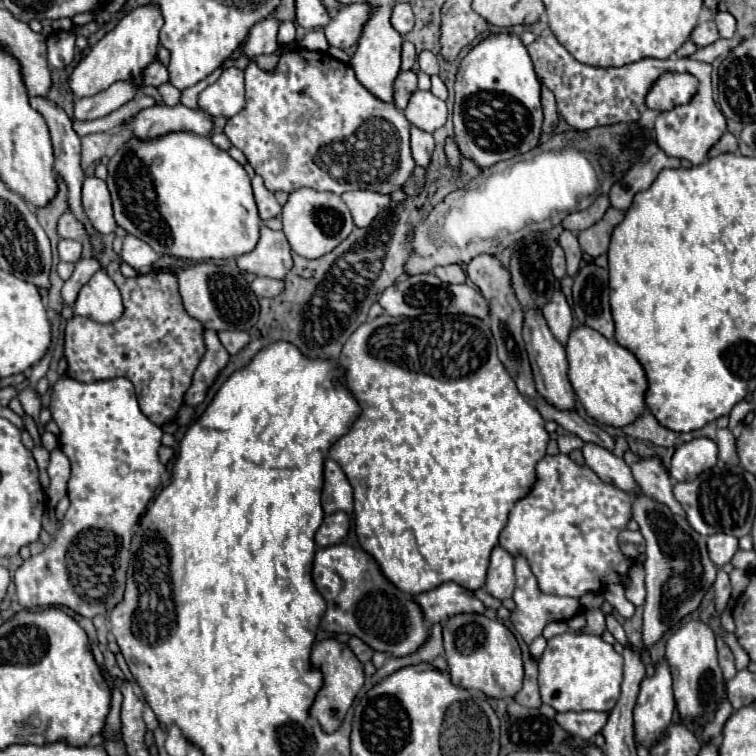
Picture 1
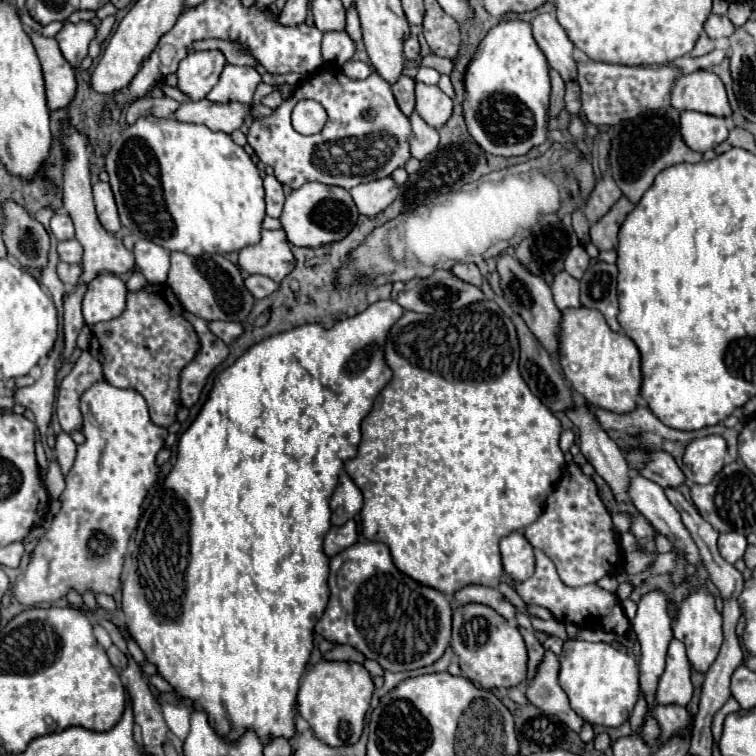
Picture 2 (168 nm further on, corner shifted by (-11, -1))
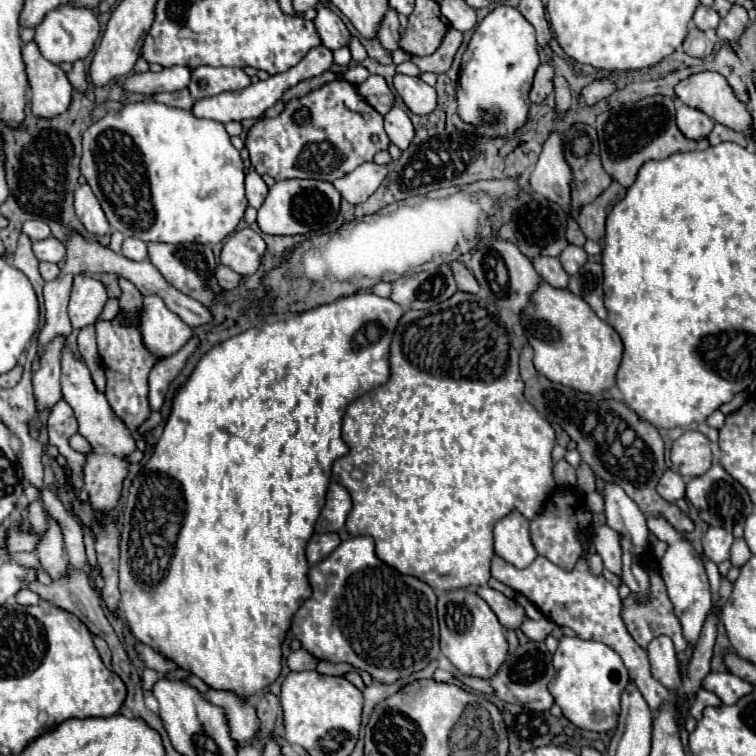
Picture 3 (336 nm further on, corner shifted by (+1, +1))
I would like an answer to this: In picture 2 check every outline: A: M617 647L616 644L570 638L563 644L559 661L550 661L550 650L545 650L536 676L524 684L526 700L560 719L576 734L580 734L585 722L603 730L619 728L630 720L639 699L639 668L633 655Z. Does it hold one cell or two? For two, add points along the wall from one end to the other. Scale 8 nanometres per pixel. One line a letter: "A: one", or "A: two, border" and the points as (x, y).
A: two, border (559, 660), (558, 683), (568, 699), (569, 706), (584, 722)

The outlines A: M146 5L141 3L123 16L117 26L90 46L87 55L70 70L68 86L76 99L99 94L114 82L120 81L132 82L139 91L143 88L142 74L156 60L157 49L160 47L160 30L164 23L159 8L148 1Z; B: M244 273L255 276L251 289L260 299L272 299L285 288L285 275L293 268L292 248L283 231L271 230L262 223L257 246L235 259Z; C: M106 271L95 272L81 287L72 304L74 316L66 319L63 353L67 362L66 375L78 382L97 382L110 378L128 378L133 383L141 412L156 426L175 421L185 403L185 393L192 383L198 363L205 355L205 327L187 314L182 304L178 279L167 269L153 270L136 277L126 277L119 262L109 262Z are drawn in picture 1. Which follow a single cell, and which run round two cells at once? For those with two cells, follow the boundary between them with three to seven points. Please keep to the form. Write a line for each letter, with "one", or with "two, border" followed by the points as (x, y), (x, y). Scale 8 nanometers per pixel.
A: one
B: two, border (255, 277), (264, 276), (283, 279)
C: two, border (106, 271), (122, 299), (124, 310), (120, 316), (113, 321), (100, 322), (74, 315)

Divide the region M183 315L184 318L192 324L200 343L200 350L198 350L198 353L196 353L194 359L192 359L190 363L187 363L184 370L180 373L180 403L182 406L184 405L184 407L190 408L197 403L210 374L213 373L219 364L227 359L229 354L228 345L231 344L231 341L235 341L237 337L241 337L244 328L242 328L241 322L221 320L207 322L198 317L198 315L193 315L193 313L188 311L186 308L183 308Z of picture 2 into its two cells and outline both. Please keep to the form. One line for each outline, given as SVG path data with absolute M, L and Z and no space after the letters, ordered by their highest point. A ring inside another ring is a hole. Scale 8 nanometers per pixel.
M183 308L183 315L192 324L200 343L200 350L194 359L187 363L180 373L180 403L190 408L197 403L210 374L227 359L229 346L210 332L207 321L193 315L186 308Z
M214 320L208 322L208 329L216 337L222 339L224 344L231 344L237 337L241 337L244 328L241 322Z

